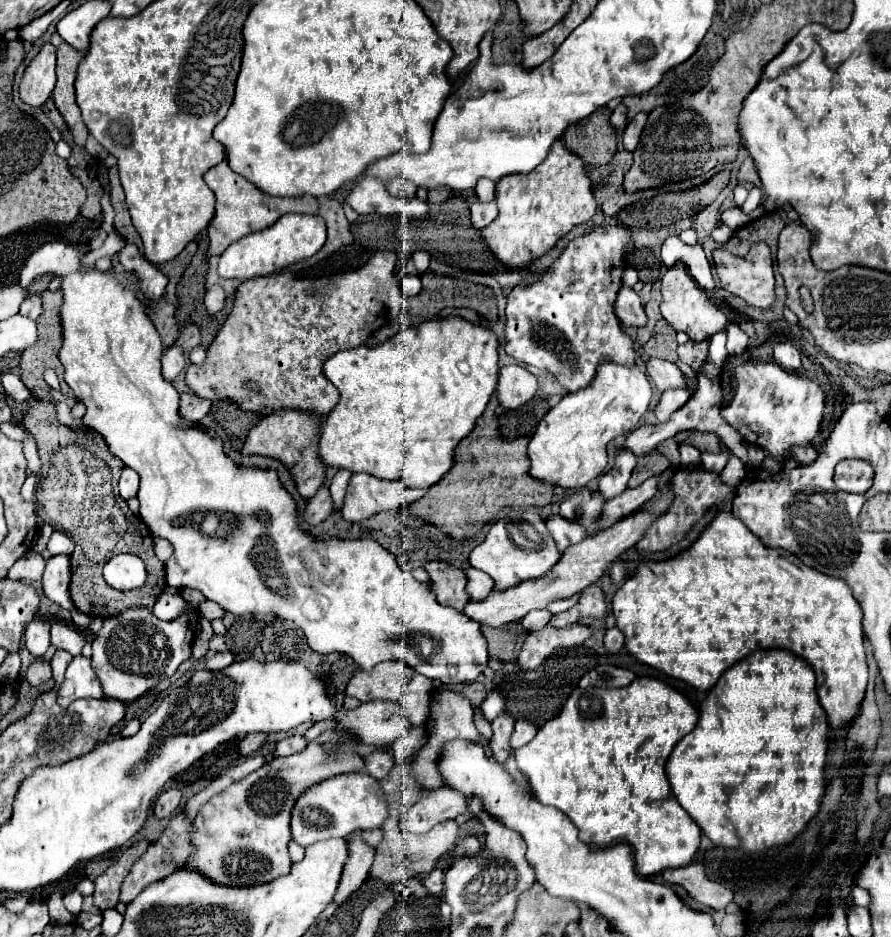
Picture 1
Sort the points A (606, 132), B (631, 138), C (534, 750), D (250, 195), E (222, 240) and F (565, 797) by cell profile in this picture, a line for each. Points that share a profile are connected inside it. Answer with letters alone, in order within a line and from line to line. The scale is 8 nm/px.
A
B
C F
D E

